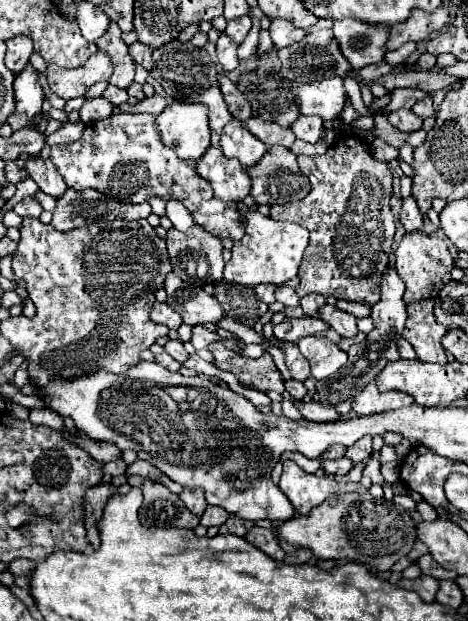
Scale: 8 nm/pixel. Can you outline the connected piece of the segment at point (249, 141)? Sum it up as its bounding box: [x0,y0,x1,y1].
[221,119,267,167]

